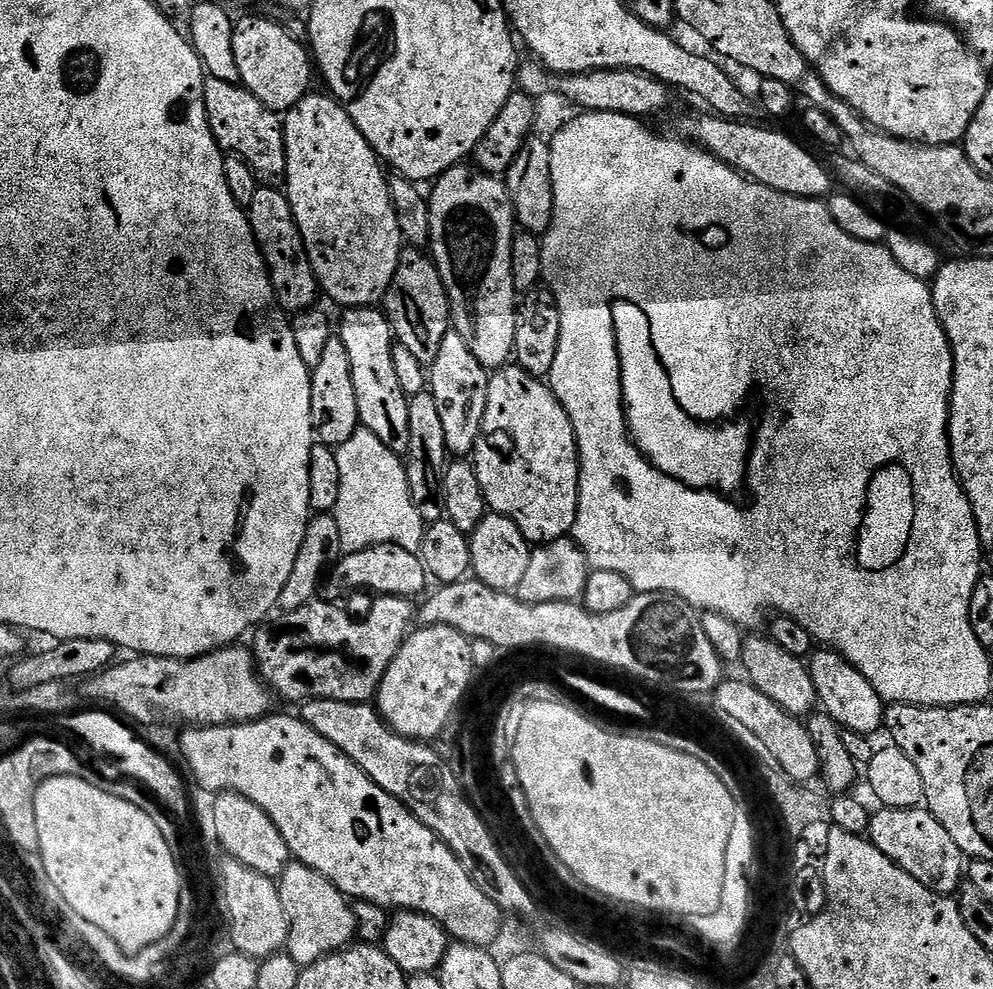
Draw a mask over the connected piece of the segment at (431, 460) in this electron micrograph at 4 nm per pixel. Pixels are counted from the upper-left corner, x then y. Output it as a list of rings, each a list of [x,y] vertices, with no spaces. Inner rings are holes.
[[[431,391],[411,397],[410,410],[410,446],[406,453],[408,485],[412,491],[412,501],[425,525],[433,524],[446,516],[446,498],[444,497],[444,470],[450,463],[450,453],[446,446],[446,433],[442,431],[442,418],[438,415]]]

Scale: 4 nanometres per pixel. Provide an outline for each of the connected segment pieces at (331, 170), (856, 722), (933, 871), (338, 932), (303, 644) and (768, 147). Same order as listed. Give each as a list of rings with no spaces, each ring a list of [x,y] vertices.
[[[309,94],[302,98],[302,102],[298,102],[291,108],[289,112],[283,113],[284,121],[284,141],[286,142],[286,195],[290,206],[294,210],[294,218],[298,222],[298,230],[304,239],[304,245],[308,251],[308,260],[312,264],[312,269],[316,275],[316,280],[320,283],[322,292],[334,298],[334,302],[340,304],[345,309],[367,308],[375,305],[377,301],[387,292],[388,287],[392,284],[392,279],[396,273],[397,266],[400,265],[400,253],[402,251],[402,237],[400,227],[398,226],[398,218],[394,214],[394,206],[390,198],[389,177],[384,177],[386,173],[385,165],[382,163],[376,151],[370,146],[370,142],[366,142],[366,138],[358,130],[358,126],[354,126],[354,122],[350,118],[348,109],[340,103],[339,100],[331,95],[315,96]]]
[[[831,650],[813,651],[807,661],[808,672],[812,675],[814,690],[819,707],[828,713],[843,730],[854,730],[858,734],[871,737],[872,732],[880,732],[884,726],[885,703],[878,690],[853,666]]]
[[[927,807],[885,808],[872,812],[872,821],[866,833],[867,839],[897,864],[910,878],[922,882],[930,891],[939,896],[959,893],[966,880],[966,857],[960,851],[958,842],[946,834],[946,826],[934,818]]]
[[[299,862],[289,863],[278,878],[282,910],[288,919],[288,942],[286,951],[301,966],[318,962],[331,952],[341,951],[357,939],[356,919],[352,913],[349,897],[339,892],[322,874],[310,870]]]
[[[380,596],[373,600],[376,601],[372,604],[372,613],[365,620],[351,620],[342,609],[317,598],[311,604],[302,606],[302,610],[283,613],[277,624],[265,623],[257,627],[250,651],[261,680],[279,699],[281,696],[284,700],[337,700],[355,704],[371,701],[380,691],[380,683],[388,667],[414,628],[414,604],[411,599]]]
[[[704,114],[708,116],[696,116],[692,121],[688,124],[688,133],[686,133],[687,139],[691,141],[691,143],[701,147],[705,152],[710,153],[714,158],[718,158],[723,162],[726,166],[730,166],[735,170],[735,172],[740,172],[742,175],[747,176],[749,180],[756,180],[762,186],[770,186],[774,190],[778,190],[782,194],[790,194],[791,196],[797,196],[798,198],[806,198],[807,200],[813,198],[824,198],[829,195],[833,191],[832,184],[834,185],[834,177],[830,171],[829,165],[827,163],[824,164],[819,160],[818,157],[815,156],[814,153],[811,152],[810,149],[806,148],[804,145],[799,144],[798,141],[795,140],[792,136],[787,136],[784,132],[775,132],[772,128],[763,128],[760,124],[748,124],[752,122],[745,122],[744,120],[726,120],[722,116],[718,116],[715,114]]]

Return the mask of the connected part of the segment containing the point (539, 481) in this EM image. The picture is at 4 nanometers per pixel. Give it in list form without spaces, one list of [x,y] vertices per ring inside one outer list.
[[[509,362],[489,375],[486,414],[478,434],[474,467],[489,509],[497,516],[510,518],[510,522],[522,530],[529,545],[549,544],[565,539],[571,533],[580,497],[580,451],[574,426],[551,387],[543,379],[532,377],[515,362]]]

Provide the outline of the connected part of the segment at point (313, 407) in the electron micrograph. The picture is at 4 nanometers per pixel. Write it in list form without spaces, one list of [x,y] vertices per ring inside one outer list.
[[[334,334],[326,347],[318,366],[311,368],[312,385],[310,386],[310,418],[315,439],[330,449],[338,449],[342,442],[354,438],[357,428],[361,427],[358,414],[358,397],[354,395],[354,374],[350,374],[350,354],[346,354],[346,346],[340,341],[339,335]]]

